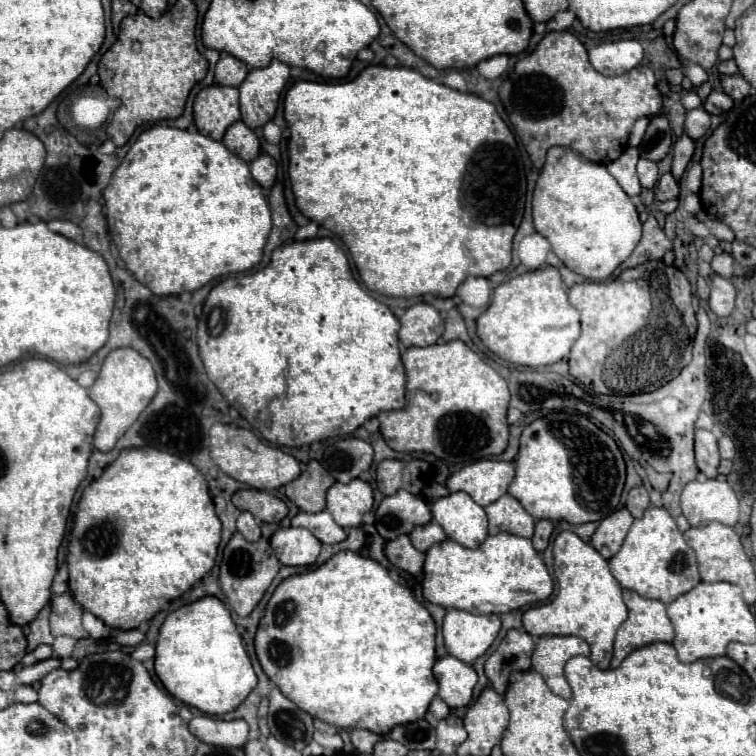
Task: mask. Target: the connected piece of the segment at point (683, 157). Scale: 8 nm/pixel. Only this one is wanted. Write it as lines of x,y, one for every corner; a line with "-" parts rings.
684,133
682,137
678,137
678,141
674,143
674,159
672,159
672,175
676,179
682,177
688,161
694,155
694,141

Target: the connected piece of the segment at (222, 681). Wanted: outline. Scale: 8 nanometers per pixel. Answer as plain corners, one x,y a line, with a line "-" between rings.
202,597
164,619
156,643
154,667
169,695
208,715
234,711
258,683
230,611
216,597

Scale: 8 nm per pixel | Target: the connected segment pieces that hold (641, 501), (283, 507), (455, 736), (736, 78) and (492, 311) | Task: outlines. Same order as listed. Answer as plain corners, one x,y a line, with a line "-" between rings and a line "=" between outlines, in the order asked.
640,485
640,487
634,487
630,493
628,493
628,499
626,499
626,509
632,513
632,517
640,519
640,515
644,515
644,511
650,507
650,497
648,497
648,491
=
240,489
232,495
232,503
240,511
250,511
256,519
264,523
278,523
289,512
286,503
273,492
258,491
258,489
=
448,715
446,719
442,719
436,727
436,733
438,733
436,751
444,753
444,755
456,753
456,747
460,743
464,743
464,739
468,737
468,733
462,725
462,719
456,717
456,715
=
722,75
720,83
722,83
724,93
730,95
732,99
736,99
736,101
744,99
750,91
750,83
742,75
=
544,267
544,269
522,273
506,283
500,283
494,289
492,303
478,317
478,337
492,353
496,353
498,357
502,357
514,365
544,367
544,365
552,365
556,361
568,359
568,353
570,353
574,341
580,337
580,313
576,307
572,307
568,303
568,291
560,279
558,269

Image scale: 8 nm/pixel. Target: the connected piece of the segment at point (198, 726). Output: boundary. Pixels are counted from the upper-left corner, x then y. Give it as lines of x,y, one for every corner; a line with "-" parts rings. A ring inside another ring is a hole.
198,715
190,721
190,731
202,743
218,747
244,747
248,741
248,723
244,723
244,719
222,721

